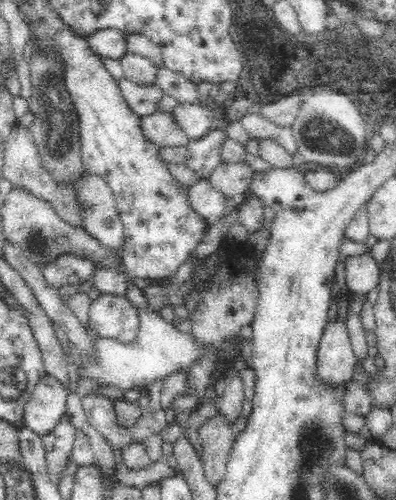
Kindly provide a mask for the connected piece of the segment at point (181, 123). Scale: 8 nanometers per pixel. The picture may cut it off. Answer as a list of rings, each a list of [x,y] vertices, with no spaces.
[[[178,102],[170,112],[170,116],[189,140],[200,138],[204,133],[208,133],[213,120],[210,107],[198,102],[196,104]]]

